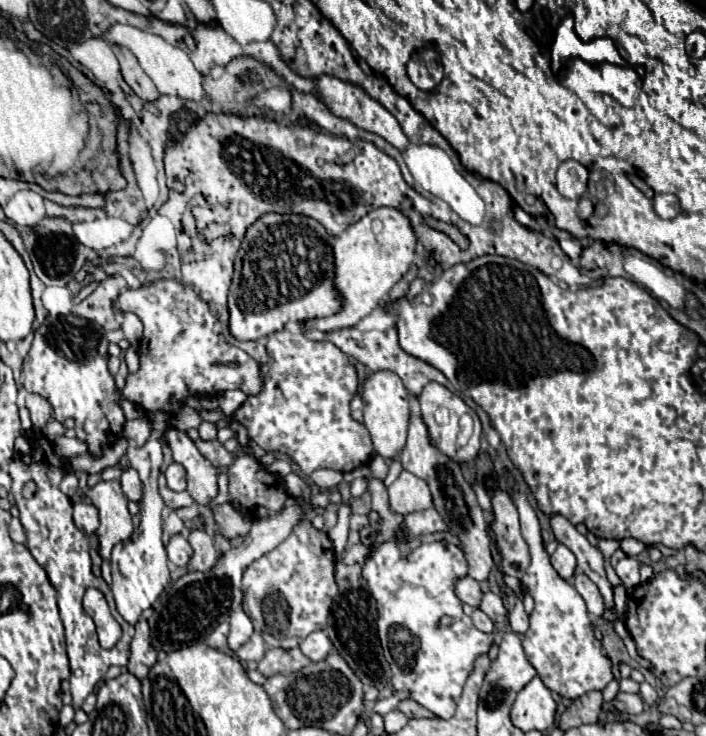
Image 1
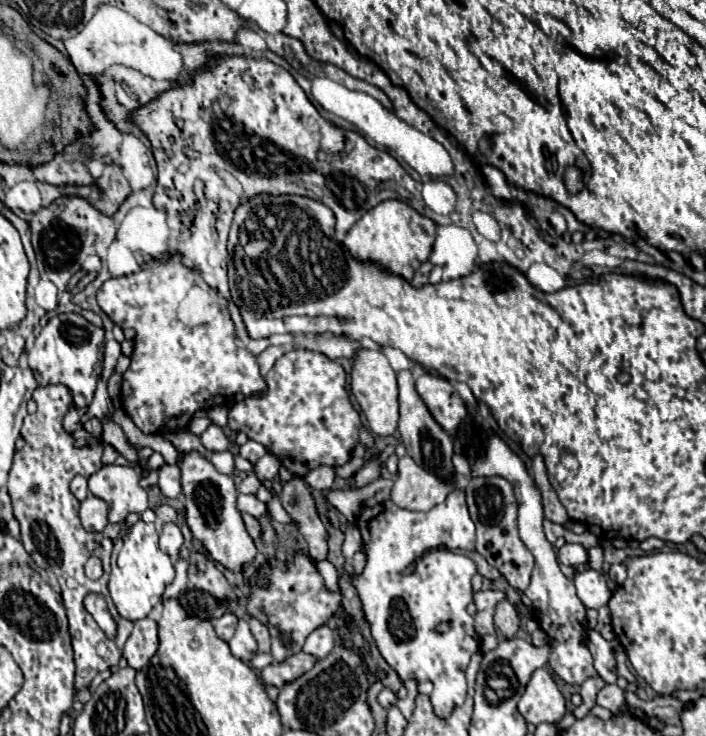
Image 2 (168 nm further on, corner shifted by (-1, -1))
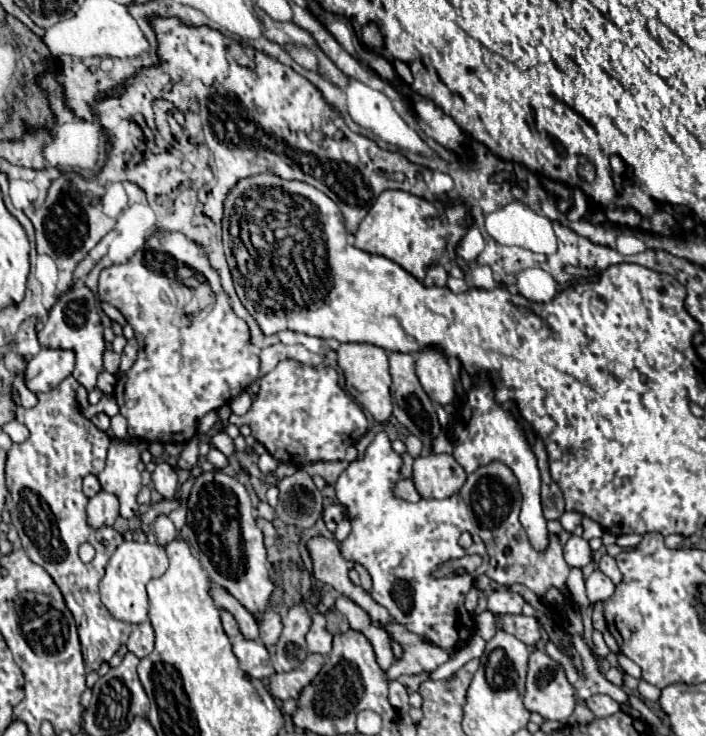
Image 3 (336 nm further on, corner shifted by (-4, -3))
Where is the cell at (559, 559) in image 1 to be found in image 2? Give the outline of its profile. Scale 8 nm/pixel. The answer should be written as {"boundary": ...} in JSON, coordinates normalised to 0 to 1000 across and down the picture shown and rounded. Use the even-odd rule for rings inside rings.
{"boundary":[[[802,738],[793,749],[790,749],[790,762],[799,765],[799,768],[822,768],[822,765],[830,765],[830,746],[824,740],[810,740],[810,738]]]}

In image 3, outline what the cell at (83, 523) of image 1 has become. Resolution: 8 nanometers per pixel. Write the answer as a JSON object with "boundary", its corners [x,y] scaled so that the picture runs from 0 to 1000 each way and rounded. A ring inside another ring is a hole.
{"boundary":[[[140,667],[132,678],[126,678],[123,700],[132,716],[160,713],[163,705],[169,702],[169,678],[160,670]]]}

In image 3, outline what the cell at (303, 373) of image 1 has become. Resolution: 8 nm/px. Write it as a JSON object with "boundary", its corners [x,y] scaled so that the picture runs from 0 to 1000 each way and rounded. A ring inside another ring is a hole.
{"boundary":[[[404,488],[367,515],[367,534],[350,564],[327,564],[324,575],[353,577],[358,594],[398,629],[432,632],[443,626],[483,626],[489,610],[520,586],[511,553],[480,526],[480,510],[469,499],[435,499]]]}

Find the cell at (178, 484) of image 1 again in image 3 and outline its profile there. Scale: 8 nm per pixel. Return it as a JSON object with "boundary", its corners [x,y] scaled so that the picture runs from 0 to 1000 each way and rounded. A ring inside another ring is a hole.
{"boundary":[[[222,629],[220,640],[214,643],[214,654],[220,659],[220,664],[234,675],[242,678],[251,670],[254,654],[251,654],[251,643],[239,629]]]}

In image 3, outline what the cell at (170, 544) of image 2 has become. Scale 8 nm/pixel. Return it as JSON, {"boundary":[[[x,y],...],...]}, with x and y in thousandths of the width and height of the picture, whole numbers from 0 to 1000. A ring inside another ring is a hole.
{"boundary":[[[225,700],[225,702],[217,708],[214,721],[217,721],[217,727],[222,730],[222,738],[225,738],[225,740],[239,738],[239,735],[248,732],[248,727],[251,727],[251,719],[248,719],[245,708],[242,708],[237,700]]]}

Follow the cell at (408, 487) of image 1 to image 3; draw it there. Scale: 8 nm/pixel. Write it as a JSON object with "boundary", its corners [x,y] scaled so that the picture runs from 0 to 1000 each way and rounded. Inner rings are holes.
{"boundary":[[[633,615],[591,621],[585,629],[585,654],[602,678],[630,678],[650,670],[659,648],[656,635]]]}

